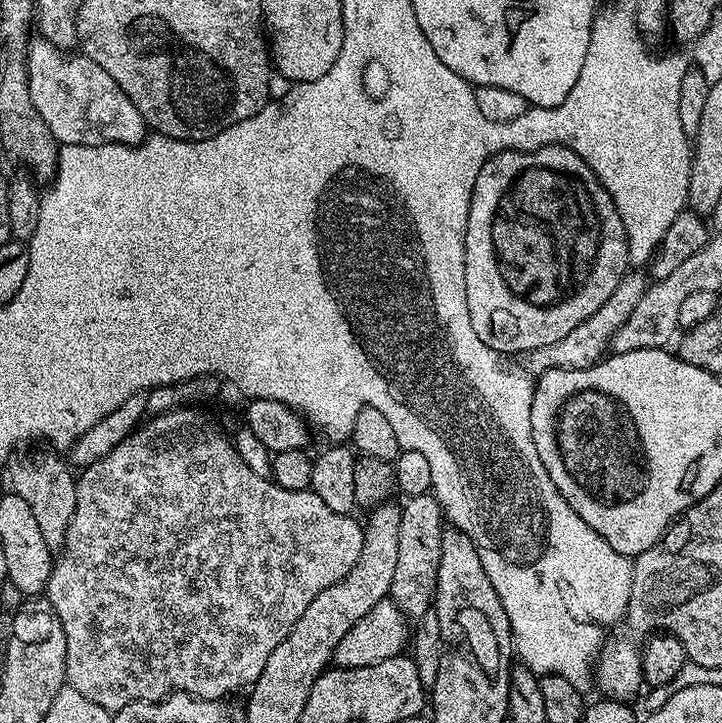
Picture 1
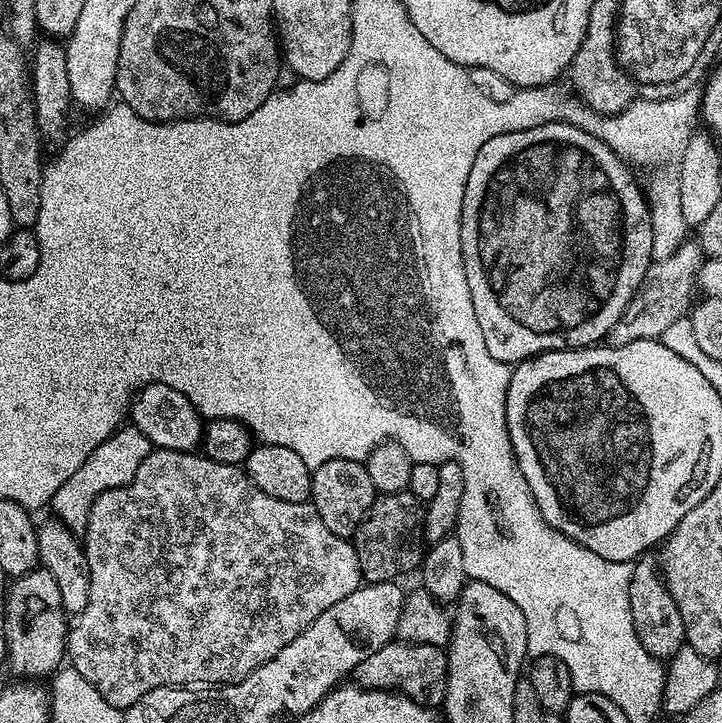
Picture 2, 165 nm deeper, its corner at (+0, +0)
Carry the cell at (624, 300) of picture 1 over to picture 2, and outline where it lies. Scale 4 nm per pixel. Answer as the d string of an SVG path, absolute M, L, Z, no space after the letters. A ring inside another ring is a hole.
M686 242L670 258L653 260L646 270L640 289L632 295L632 301L626 306L622 318L608 331L607 343L611 347L626 346L626 342L639 340L658 340L670 326L670 322L678 322L689 315L693 307L692 295L697 295L696 275L706 257L700 251L699 243Z

